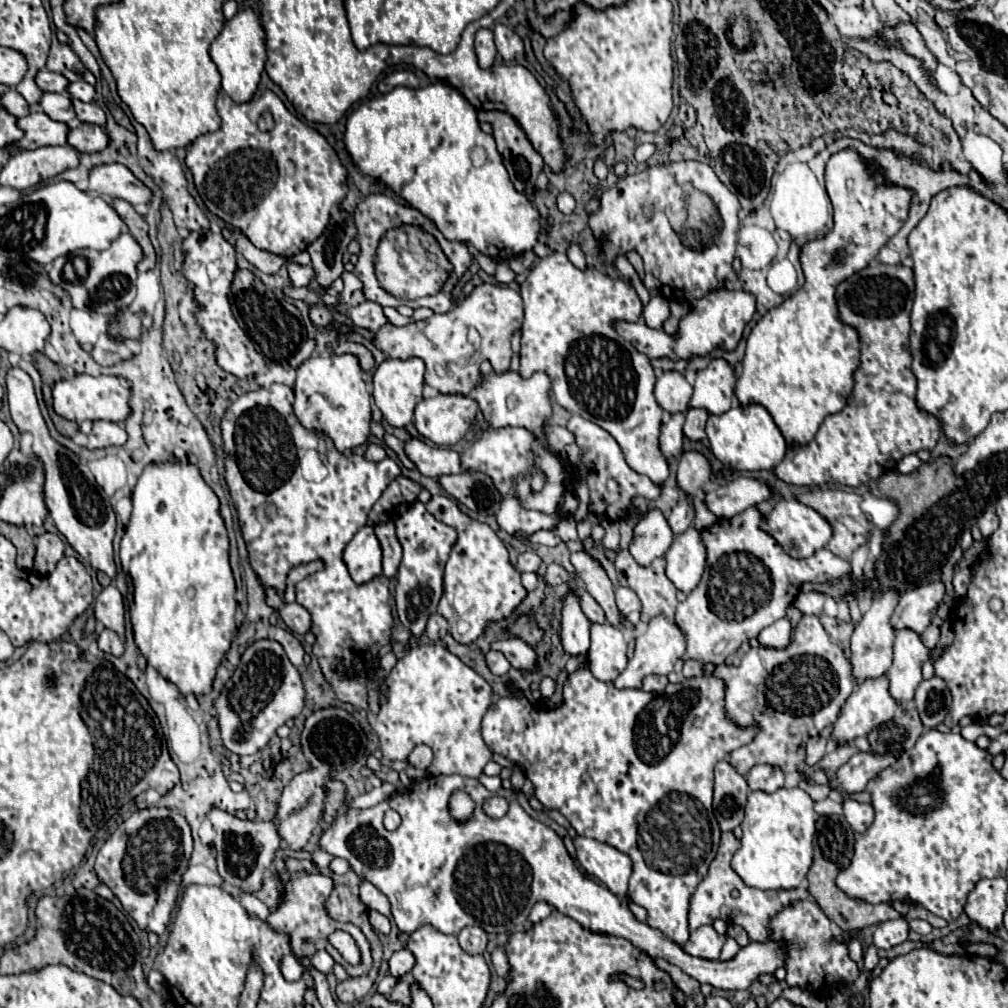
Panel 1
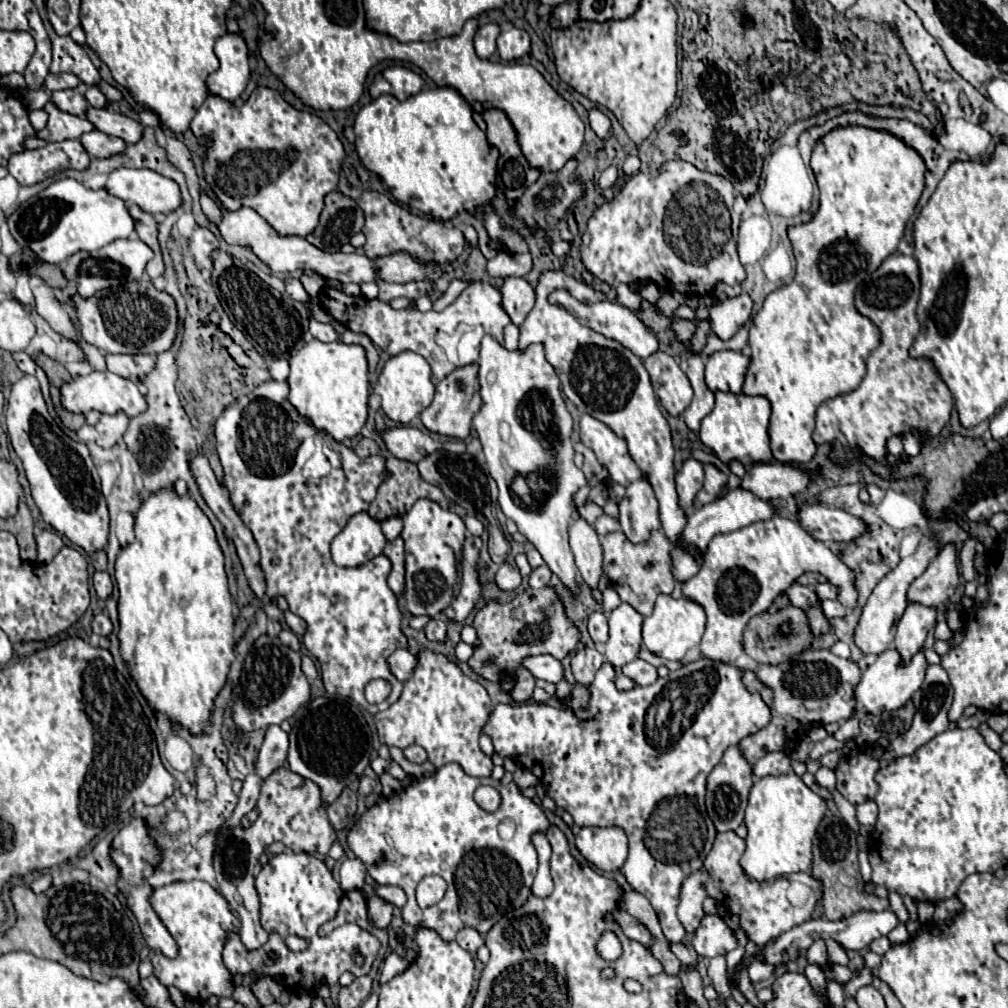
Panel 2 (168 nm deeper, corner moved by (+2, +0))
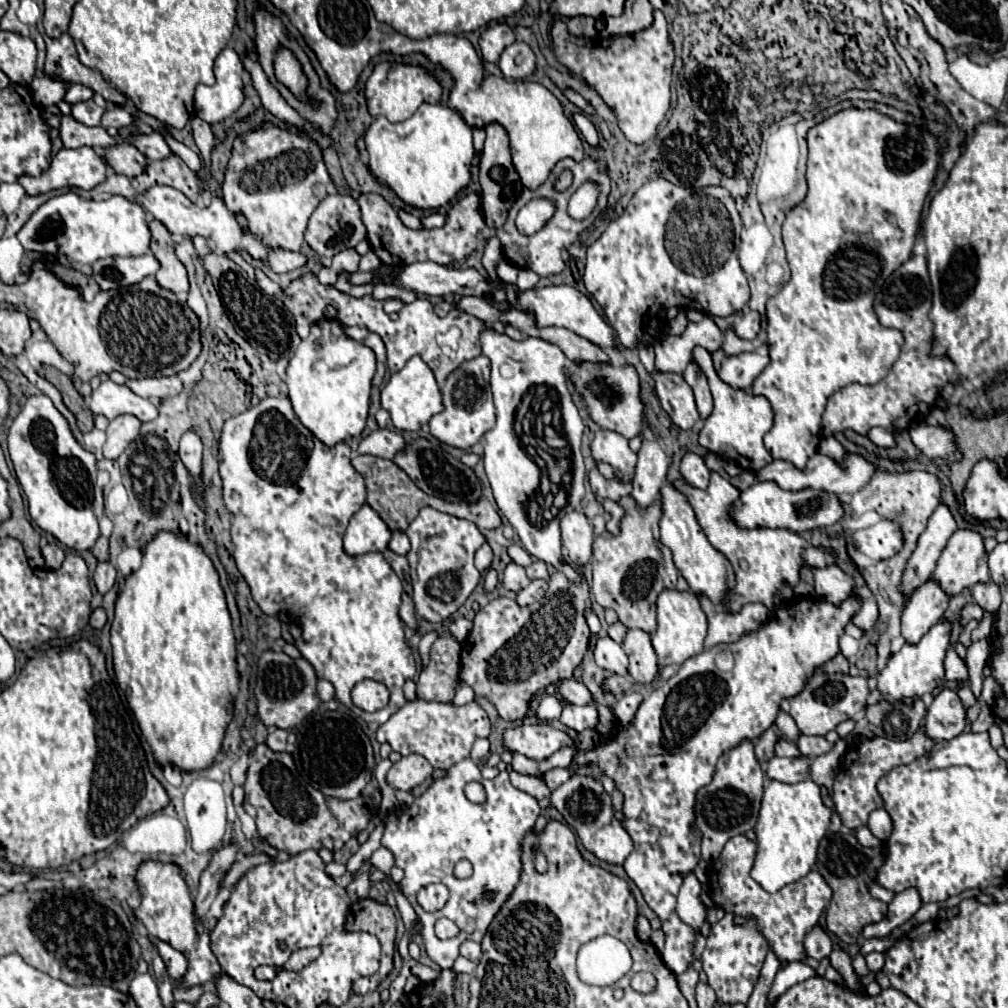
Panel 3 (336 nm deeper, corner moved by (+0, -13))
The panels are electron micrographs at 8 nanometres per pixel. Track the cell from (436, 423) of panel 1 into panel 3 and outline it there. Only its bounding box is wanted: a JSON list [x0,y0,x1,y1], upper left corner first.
[430,356,496,450]

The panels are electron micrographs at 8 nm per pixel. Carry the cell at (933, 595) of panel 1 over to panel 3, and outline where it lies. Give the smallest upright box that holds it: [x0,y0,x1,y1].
[932,528,988,596]

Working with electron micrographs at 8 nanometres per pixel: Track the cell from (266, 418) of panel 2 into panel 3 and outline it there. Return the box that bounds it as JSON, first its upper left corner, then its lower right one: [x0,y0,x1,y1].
[220,396,416,732]

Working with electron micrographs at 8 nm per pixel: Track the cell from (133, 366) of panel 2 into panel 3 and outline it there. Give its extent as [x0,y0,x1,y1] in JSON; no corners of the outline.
[128,376,184,400]

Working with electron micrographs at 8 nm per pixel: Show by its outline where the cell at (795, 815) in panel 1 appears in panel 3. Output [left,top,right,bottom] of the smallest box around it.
[752,778,832,892]

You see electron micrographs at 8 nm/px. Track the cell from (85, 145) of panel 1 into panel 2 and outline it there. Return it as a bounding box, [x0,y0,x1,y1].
[80,129,126,159]

